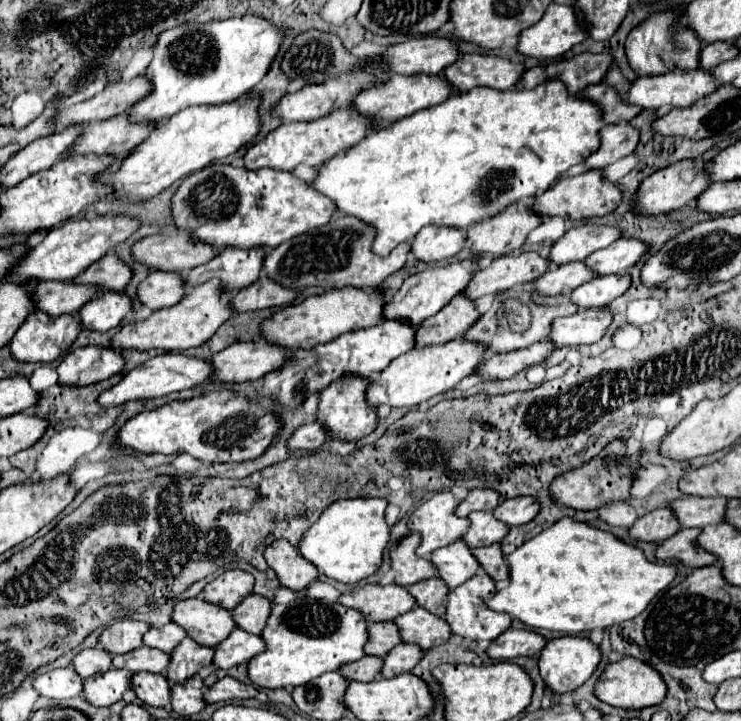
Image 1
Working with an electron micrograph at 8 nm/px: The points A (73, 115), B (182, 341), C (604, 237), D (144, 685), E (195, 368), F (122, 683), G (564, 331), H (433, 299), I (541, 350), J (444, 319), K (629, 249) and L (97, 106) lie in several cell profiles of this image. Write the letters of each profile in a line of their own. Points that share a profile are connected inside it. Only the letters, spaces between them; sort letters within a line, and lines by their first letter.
A L
B
C
D
E
F
G
H
I
J
K

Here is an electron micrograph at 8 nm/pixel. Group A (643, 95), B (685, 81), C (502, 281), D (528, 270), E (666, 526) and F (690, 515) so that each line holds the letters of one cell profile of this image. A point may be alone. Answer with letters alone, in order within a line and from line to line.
A B
C D
E
F

